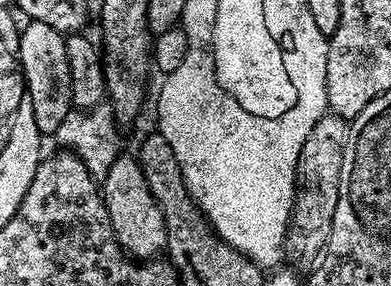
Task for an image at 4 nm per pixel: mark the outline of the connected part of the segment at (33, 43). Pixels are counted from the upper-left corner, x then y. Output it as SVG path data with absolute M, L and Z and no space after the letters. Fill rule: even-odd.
M30 20L29 25L19 34L17 55L21 61L21 73L25 76L27 103L33 111L37 131L42 137L52 137L62 125L63 118L74 109L65 36L43 22Z

